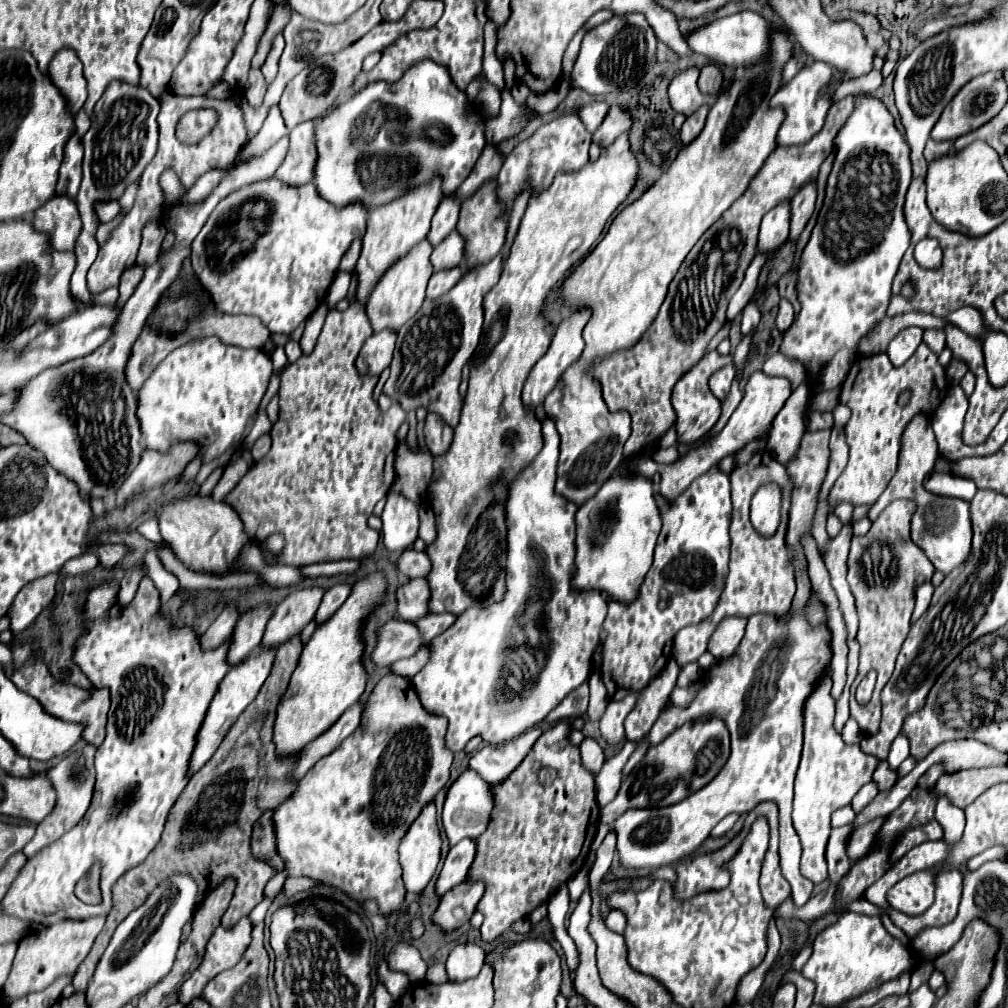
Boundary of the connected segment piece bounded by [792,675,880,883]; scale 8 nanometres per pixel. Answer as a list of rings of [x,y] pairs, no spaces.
[[[822,675],[814,685],[810,695],[804,701],[804,749],[802,749],[802,761],[796,773],[796,787],[794,787],[794,827],[800,835],[802,841],[802,865],[800,871],[806,879],[810,879],[812,883],[822,883],[828,877],[826,871],[826,859],[824,859],[824,851],[826,851],[826,841],[830,835],[830,815],[832,811],[836,811],[836,807],[848,805],[852,801],[852,797],[856,795],[856,791],[860,791],[860,787],[868,781],[872,781],[872,775],[880,763],[880,759],[876,755],[868,755],[864,753],[860,747],[856,745],[846,745],[840,737],[840,733],[836,733],[832,719],[834,719],[834,697],[830,695],[832,691],[832,677],[830,675]]]

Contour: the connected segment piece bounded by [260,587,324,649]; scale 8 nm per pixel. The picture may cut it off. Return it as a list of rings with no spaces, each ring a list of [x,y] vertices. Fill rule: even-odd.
[[[318,587],[300,589],[288,595],[272,613],[260,647],[278,649],[292,635],[298,635],[312,621],[322,595],[324,595],[324,589],[318,589]]]

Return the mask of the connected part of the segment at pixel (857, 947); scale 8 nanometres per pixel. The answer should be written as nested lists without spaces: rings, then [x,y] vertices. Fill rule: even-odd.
[[[850,911],[816,937],[812,955],[802,969],[802,975],[816,985],[814,1003],[822,1007],[838,1007],[900,975],[910,965],[914,965],[912,953],[884,929],[876,915]]]

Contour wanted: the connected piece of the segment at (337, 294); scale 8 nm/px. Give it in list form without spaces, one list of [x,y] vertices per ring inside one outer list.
[[[338,271],[338,275],[336,275],[332,287],[328,289],[328,297],[326,297],[330,309],[332,309],[340,299],[344,299],[344,297],[348,295],[350,281],[352,281],[352,273],[348,273],[348,271]]]

